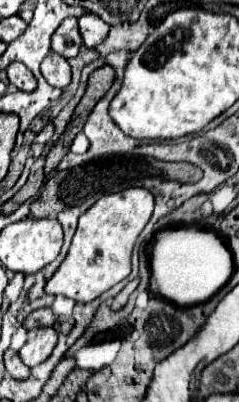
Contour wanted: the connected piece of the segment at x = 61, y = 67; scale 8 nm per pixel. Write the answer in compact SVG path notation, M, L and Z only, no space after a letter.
M49 53L41 63L41 73L53 87L67 87L71 83L71 65L65 57L57 53Z

